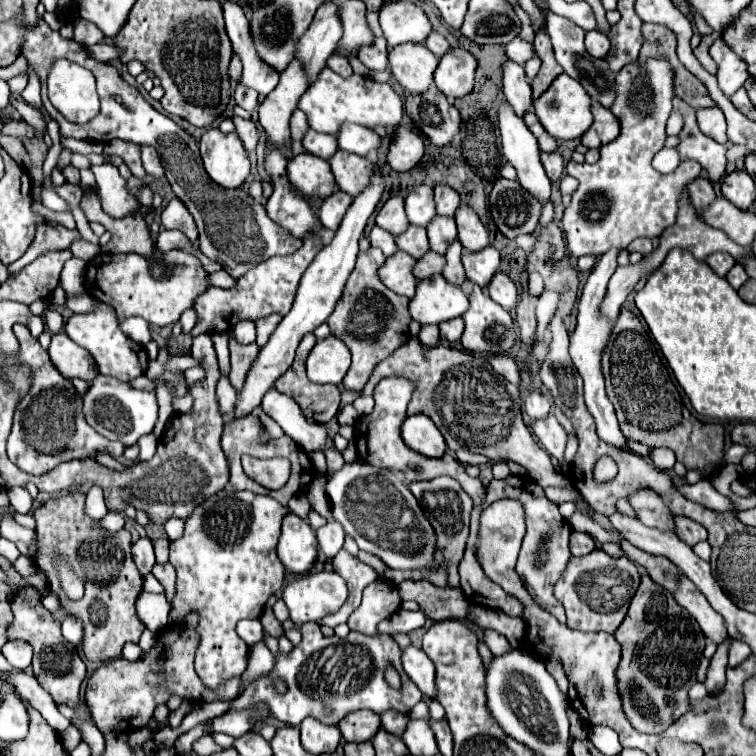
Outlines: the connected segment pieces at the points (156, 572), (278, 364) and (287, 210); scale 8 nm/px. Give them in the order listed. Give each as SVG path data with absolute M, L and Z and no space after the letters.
M169 563L155 564L152 569L152 574L160 580L160 584L164 586L164 590L166 590L166 596L168 596L168 600L172 600L174 598L174 588L176 586L176 572L174 567Z
M374 174L372 180L370 180L370 186L360 196L354 198L352 208L346 212L340 228L336 230L336 236L332 238L332 242L328 246L324 246L318 252L318 256L314 258L314 262L306 268L306 272L304 272L304 276L300 280L292 310L282 318L276 332L272 334L268 344L260 350L258 358L254 360L254 364L252 364L248 376L246 376L244 388L242 388L242 392L238 394L238 400L236 400L234 418L242 418L242 416L250 414L256 406L260 406L264 392L268 392L274 386L274 382L278 380L278 376L282 376L288 370L288 366L292 366L294 352L296 352L302 336L312 332L320 324L324 324L326 318L332 314L336 302L342 296L344 284L346 284L350 272L354 270L356 256L358 256L358 240L364 234L366 222L372 216L372 212L376 210L376 204L380 200L382 192L384 192L384 178L382 178L382 174Z
M270 150L266 154L264 166L272 176L274 186L274 194L268 198L266 212L276 224L292 232L292 236L304 238L314 230L322 230L322 226L318 224L314 210L308 206L308 202L292 192L290 180L286 176L286 162L288 160L278 150Z

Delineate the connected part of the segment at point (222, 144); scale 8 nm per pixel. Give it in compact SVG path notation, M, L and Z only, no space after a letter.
M218 128L208 130L200 140L200 154L202 154L202 162L204 162L208 176L222 188L240 188L246 182L250 174L250 160L236 132L222 134Z

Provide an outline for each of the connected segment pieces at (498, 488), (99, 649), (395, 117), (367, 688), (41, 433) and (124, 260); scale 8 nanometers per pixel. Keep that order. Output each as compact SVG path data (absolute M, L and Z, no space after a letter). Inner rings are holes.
M508 476L504 480L492 480L486 490L488 490L486 504L492 504L500 498L514 498L514 500L520 500L524 504L528 530L526 530L526 536L524 536L524 542L522 542L516 572L518 572L520 580L524 582L526 590L534 596L534 600L540 606L544 606L548 612L552 612L558 618L560 624L566 624L564 608L552 596L552 582L556 582L560 578L560 572L566 568L566 562L570 558L568 538L570 538L572 528L568 526L568 522L558 512L558 506L554 502L550 502L544 494L544 490L536 482L532 482L528 476ZM532 484L534 484L534 490L532 490Z
M72 492L56 500L48 500L34 510L38 532L38 552L34 556L34 564L44 570L50 580L50 590L62 602L62 610L54 612L56 620L64 620L66 614L82 618L82 648L86 658L92 662L108 662L116 660L122 654L126 642L136 644L146 628L134 608L134 602L142 592L144 578L138 572L130 554L130 534L126 530L120 530L116 534L104 532L104 528L94 526L94 520L84 514L84 500L84 494ZM56 556L62 556L70 564L74 574L84 582L86 590L80 600L70 600L64 594L58 572L54 570Z
M324 68L318 76L318 80L302 94L298 108L306 112L310 128L316 132L332 134L336 136L340 126L344 122L354 122L366 128L376 126L400 126L402 122L402 100L400 96L390 88L390 84L374 82L368 76L352 74L350 78L342 78L330 68Z
M306 622L302 624L302 642L294 646L294 650L286 656L278 652L276 664L270 672L272 678L282 678L286 682L288 686L286 694L276 692L270 680L256 680L244 690L244 694L240 694L232 702L230 710L248 710L258 702L266 702L270 708L270 716L292 726L298 726L306 716L312 716L322 724L338 724L348 712L362 708L370 708L376 714L382 714L386 710L408 714L412 706L422 700L422 692L402 670L400 656L402 656L400 646L388 634L366 636L360 632L350 632L346 638L338 636L328 638L320 632L320 626L316 622ZM388 666L394 666L398 670L402 678L400 690L392 690L392 686L386 682L384 672ZM326 706L334 710L330 716L324 714Z
M14 324L14 334L20 342L20 360L32 366L34 382L30 394L16 406L14 426L8 436L8 458L18 468L32 474L44 474L56 468L58 464L62 464L64 460L94 458L94 452L98 450L114 458L120 458L124 454L126 444L112 442L86 424L82 414L82 398L78 398L72 382L66 380L56 370L48 352L40 346L40 342L32 338L32 334L24 324ZM20 448L28 448L28 450L20 456Z
M170 250L158 258L164 258L164 262L174 268L172 274L164 280L152 276L152 260L140 254L100 254L94 260L98 290L102 290L102 294L108 298L106 302L114 306L118 318L140 316L154 326L174 324L180 320L180 314L192 308L194 300L210 286L208 272L194 254L184 250Z

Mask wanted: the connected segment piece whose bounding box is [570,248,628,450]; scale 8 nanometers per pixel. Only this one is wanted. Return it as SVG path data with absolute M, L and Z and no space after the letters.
M612 248L610 252L602 254L600 260L596 262L596 266L592 268L588 280L586 280L586 286L584 286L582 296L580 296L580 302L578 302L578 324L576 324L576 330L570 336L570 356L572 356L572 362L574 362L576 370L580 372L582 380L584 380L586 406L588 406L590 414L596 420L596 430L598 430L600 440L604 440L610 446L628 450L628 442L626 442L626 438L624 438L624 434L620 430L620 424L618 424L614 406L612 406L612 402L606 396L604 374L602 374L602 354L604 354L604 348L606 348L608 338L610 338L610 332L612 332L612 320L608 320L606 316L602 316L600 306L602 306L602 300L606 296L608 280L610 280L610 276L614 274L614 270L618 266L616 264L618 252L620 252L620 248Z

